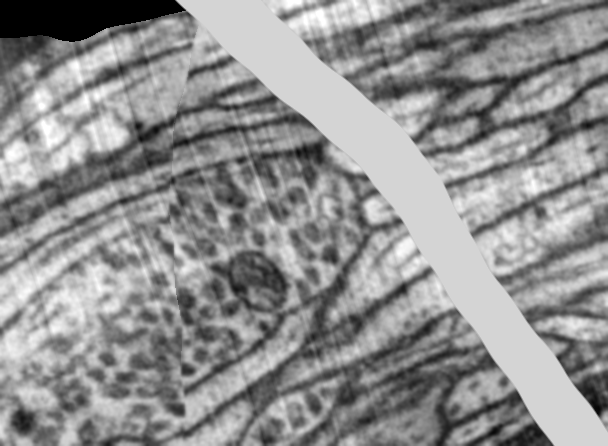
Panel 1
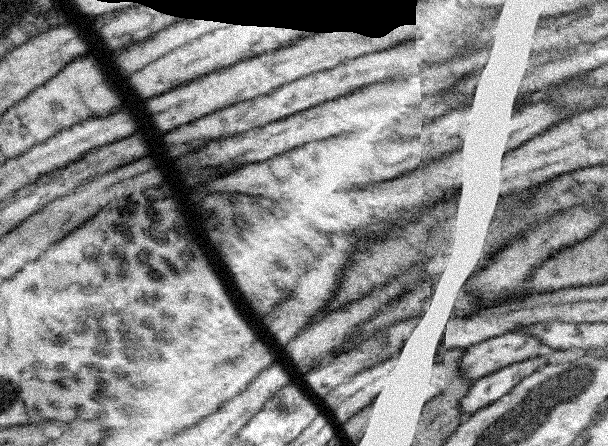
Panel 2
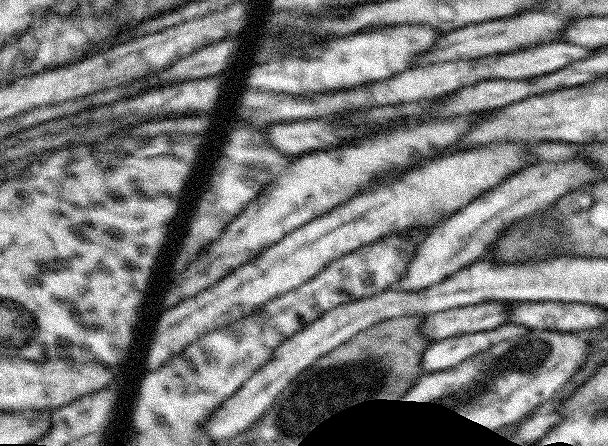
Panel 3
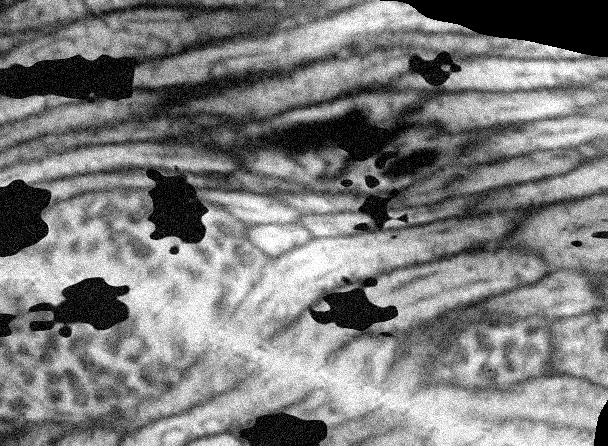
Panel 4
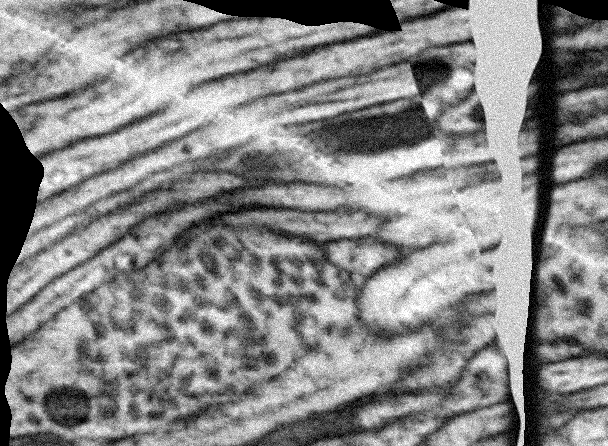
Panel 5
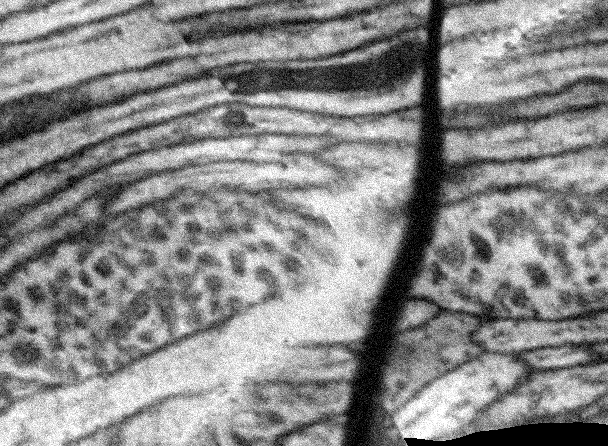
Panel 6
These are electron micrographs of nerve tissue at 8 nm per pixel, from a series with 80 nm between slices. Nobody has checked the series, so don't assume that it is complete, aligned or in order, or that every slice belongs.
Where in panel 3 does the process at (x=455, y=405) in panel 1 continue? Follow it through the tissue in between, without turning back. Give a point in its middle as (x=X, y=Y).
(x=481, y=318)

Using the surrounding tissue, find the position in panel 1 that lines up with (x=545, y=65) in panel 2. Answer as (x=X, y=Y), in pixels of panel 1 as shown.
(x=586, y=57)

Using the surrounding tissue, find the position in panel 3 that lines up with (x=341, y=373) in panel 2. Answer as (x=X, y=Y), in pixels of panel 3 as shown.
(x=312, y=303)

